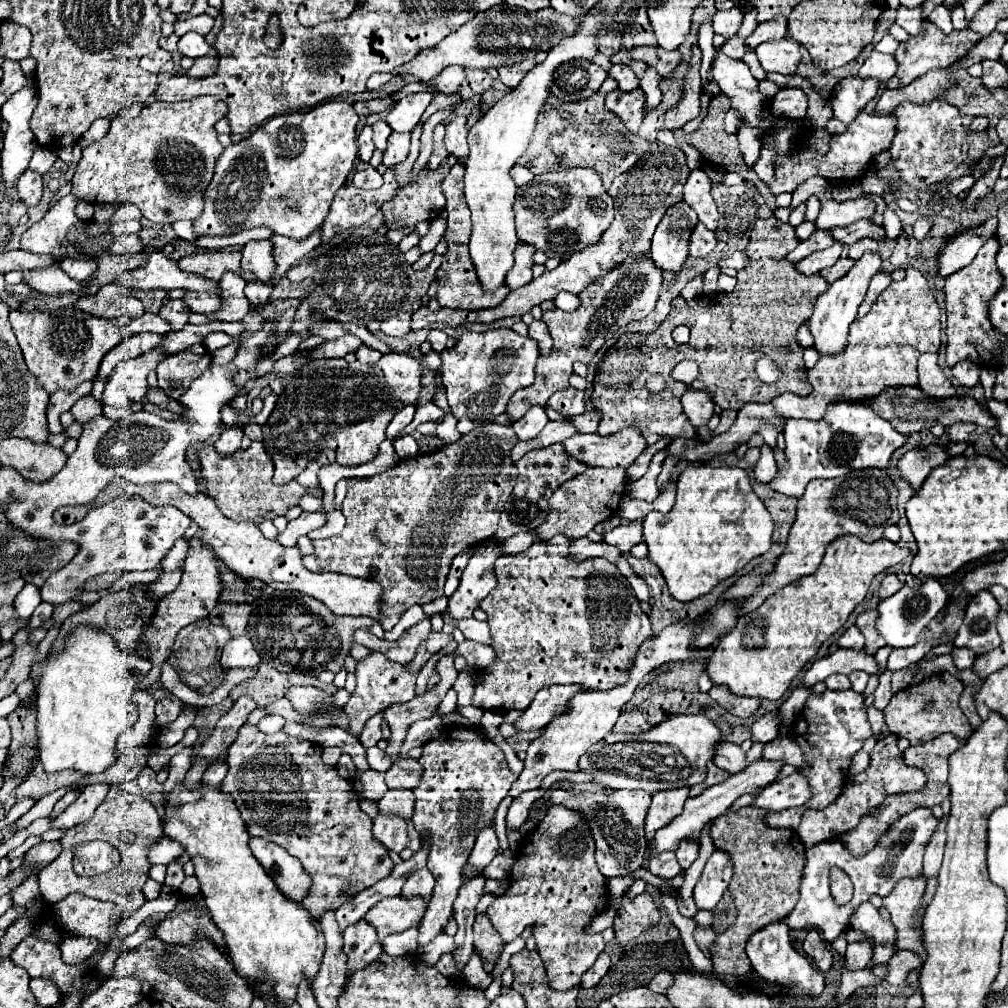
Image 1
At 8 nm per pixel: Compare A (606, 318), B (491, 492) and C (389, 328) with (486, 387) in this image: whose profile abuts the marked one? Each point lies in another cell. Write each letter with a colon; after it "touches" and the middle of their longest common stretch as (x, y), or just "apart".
A: touches (523, 387)
B: touches (477, 427)
C: apart

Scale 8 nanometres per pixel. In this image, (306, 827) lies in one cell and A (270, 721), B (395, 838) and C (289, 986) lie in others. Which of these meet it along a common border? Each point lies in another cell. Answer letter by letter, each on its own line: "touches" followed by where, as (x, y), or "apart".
A: touches (266, 733)
B: touches (377, 838)
C: touches (237, 809)

